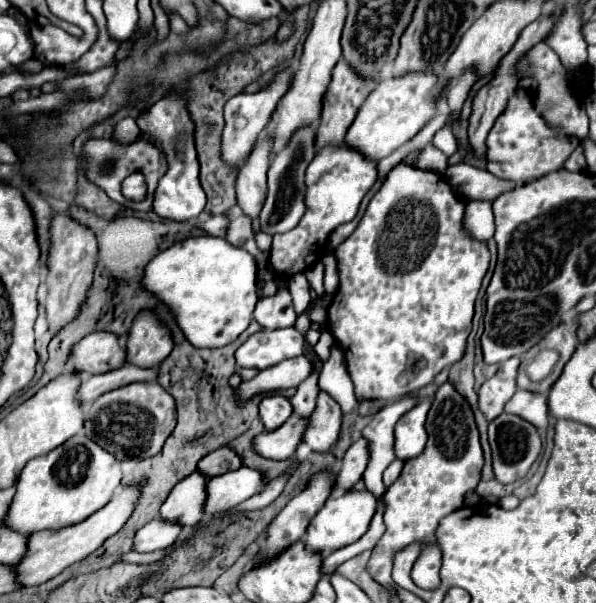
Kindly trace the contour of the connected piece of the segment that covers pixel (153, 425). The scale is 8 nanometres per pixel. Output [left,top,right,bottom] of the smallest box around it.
[85,382,177,462]

